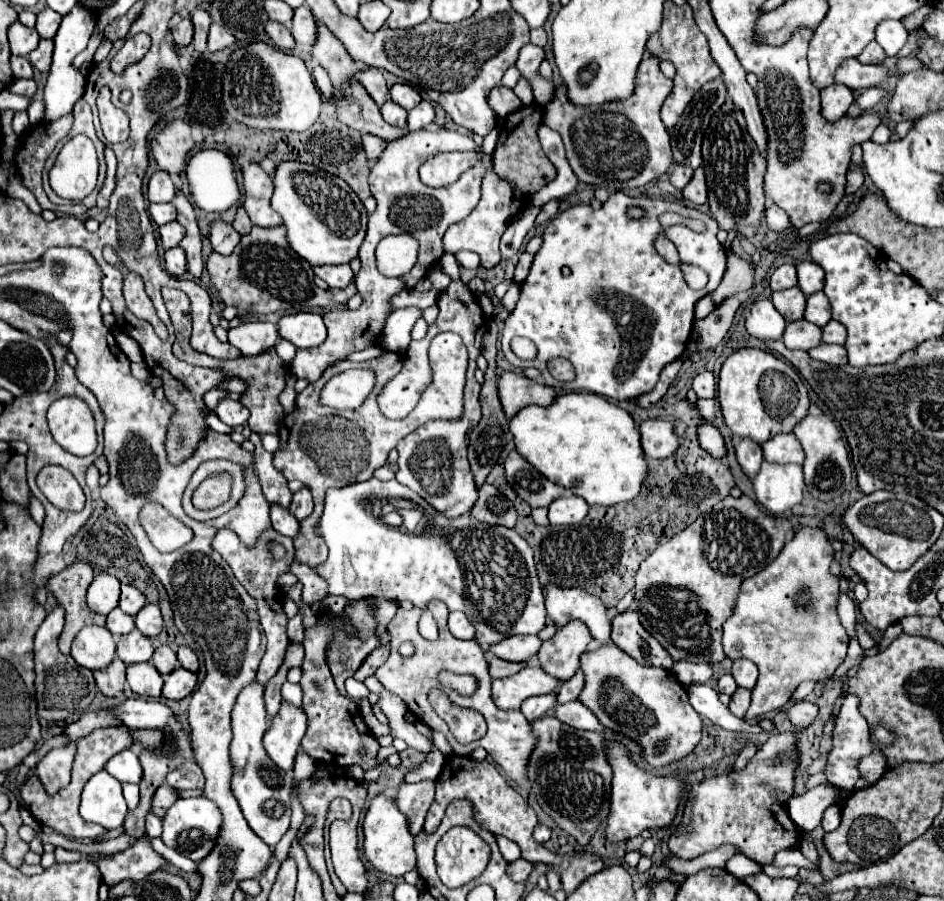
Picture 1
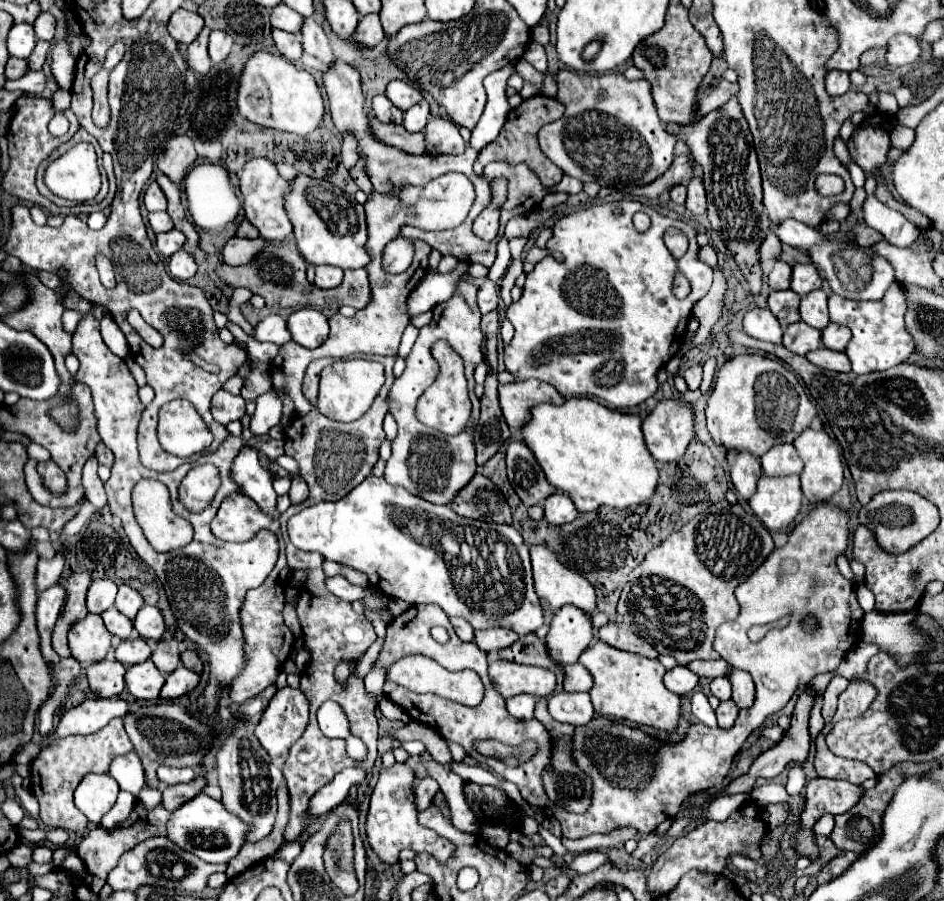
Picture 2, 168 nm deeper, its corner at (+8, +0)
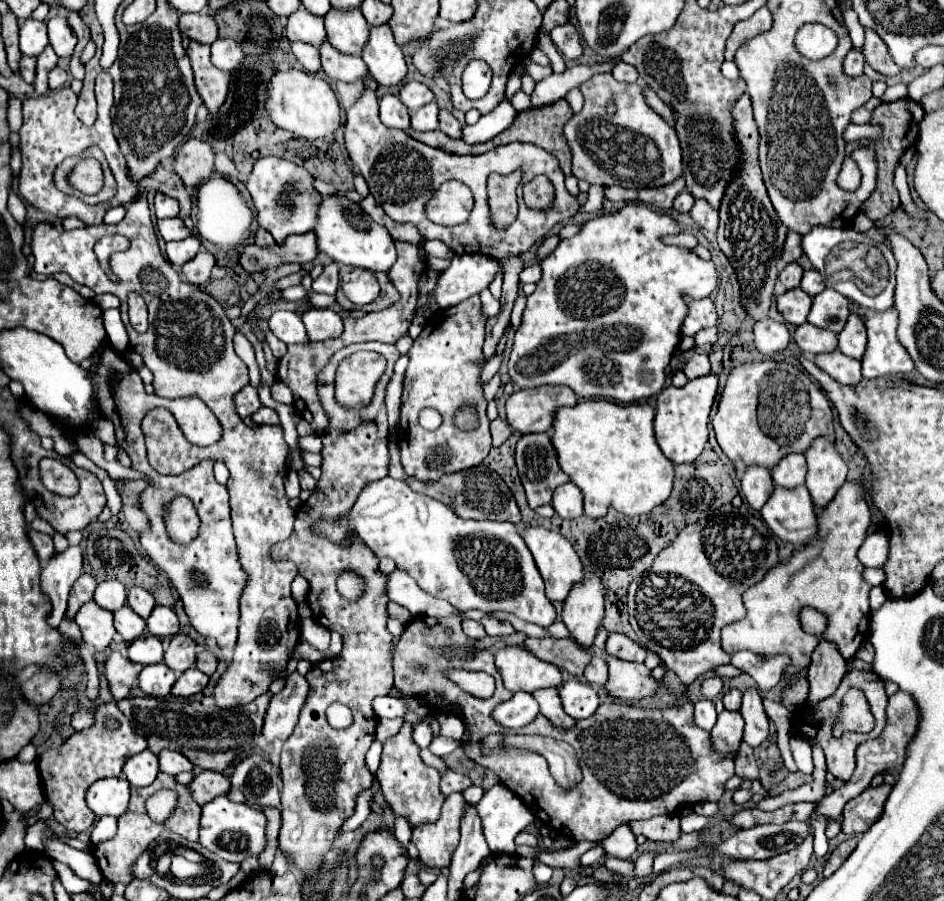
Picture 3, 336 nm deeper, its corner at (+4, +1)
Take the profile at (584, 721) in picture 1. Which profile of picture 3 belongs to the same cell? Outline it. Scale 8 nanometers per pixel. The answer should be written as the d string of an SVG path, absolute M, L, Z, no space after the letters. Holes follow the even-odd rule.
M579 680L565 682L559 688L559 696L561 696L563 710L575 720L589 718L599 706L599 696L597 696L595 688L591 688L585 682L579 682Z

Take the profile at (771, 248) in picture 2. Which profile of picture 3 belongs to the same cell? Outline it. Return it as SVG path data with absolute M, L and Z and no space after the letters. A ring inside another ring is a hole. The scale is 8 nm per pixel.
M789 232L787 234L787 240L785 240L785 244L783 244L783 262L795 262L799 256L803 254L803 250L801 250L801 236L799 234L795 234L795 232Z

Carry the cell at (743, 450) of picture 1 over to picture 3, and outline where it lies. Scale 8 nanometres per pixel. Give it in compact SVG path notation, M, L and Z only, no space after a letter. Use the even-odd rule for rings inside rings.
M749 466L741 478L743 494L753 510L761 510L773 492L773 480L767 468Z

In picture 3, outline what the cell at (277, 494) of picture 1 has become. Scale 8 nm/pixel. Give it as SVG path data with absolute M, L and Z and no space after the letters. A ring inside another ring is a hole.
M279 380L271 386L271 396L273 396L273 400L277 400L277 402L281 402L281 404L291 404L291 402L293 402L291 390L289 390L285 384L281 384Z

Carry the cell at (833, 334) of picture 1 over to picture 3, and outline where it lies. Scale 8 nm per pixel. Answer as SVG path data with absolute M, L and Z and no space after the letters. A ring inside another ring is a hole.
M851 314L845 328L839 332L839 350L851 358L861 358L865 352L867 334L859 316Z

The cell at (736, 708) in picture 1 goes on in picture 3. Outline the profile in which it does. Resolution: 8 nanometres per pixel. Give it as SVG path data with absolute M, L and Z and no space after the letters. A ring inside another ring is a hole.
M723 710L711 730L713 744L723 754L735 754L743 738L743 716L739 712Z

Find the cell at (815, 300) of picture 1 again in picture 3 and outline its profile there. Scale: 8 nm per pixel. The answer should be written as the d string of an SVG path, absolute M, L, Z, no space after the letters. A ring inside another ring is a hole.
M825 288L821 294L813 298L813 306L809 312L809 322L819 328L827 328L831 332L841 332L849 316L849 300L835 292L833 288Z

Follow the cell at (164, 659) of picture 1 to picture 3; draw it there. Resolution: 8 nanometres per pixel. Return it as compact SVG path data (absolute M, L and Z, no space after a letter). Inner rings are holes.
M177 634L169 640L169 646L163 656L165 664L175 672L181 674L195 664L195 642L187 634Z

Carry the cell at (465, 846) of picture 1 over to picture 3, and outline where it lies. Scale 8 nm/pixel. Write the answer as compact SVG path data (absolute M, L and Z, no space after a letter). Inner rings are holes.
M405 722L401 732L393 738L389 738L385 744L383 744L383 754L381 754L381 766L377 770L377 780L381 784L381 790L383 790L383 796L385 796L385 802L389 804L391 812L395 816L403 816L407 818L409 826L415 828L419 824L429 824L429 822L435 822L439 812L441 812L441 806L443 806L443 794L439 792L439 772L427 764L421 762L419 758L419 748L417 744L413 742L411 738L411 724Z

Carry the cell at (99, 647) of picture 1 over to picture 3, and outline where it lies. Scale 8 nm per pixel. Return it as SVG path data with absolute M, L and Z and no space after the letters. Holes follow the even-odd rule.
M93 600L79 608L75 622L83 634L85 644L89 644L95 652L107 650L107 646L113 642L113 636L115 636L113 614L93 604Z

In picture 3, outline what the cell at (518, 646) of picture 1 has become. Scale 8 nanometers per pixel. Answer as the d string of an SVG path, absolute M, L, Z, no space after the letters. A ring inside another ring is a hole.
M485 616L481 620L481 624L483 624L487 636L511 636L511 632L513 632L513 626L509 622L499 622L489 616Z

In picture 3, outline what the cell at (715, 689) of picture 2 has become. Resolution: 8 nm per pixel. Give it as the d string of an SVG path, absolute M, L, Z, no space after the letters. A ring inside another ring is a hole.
M731 688L731 690L727 690L725 694L723 694L723 704L725 704L725 708L727 710L739 710L741 708L741 690L737 690L737 688Z

